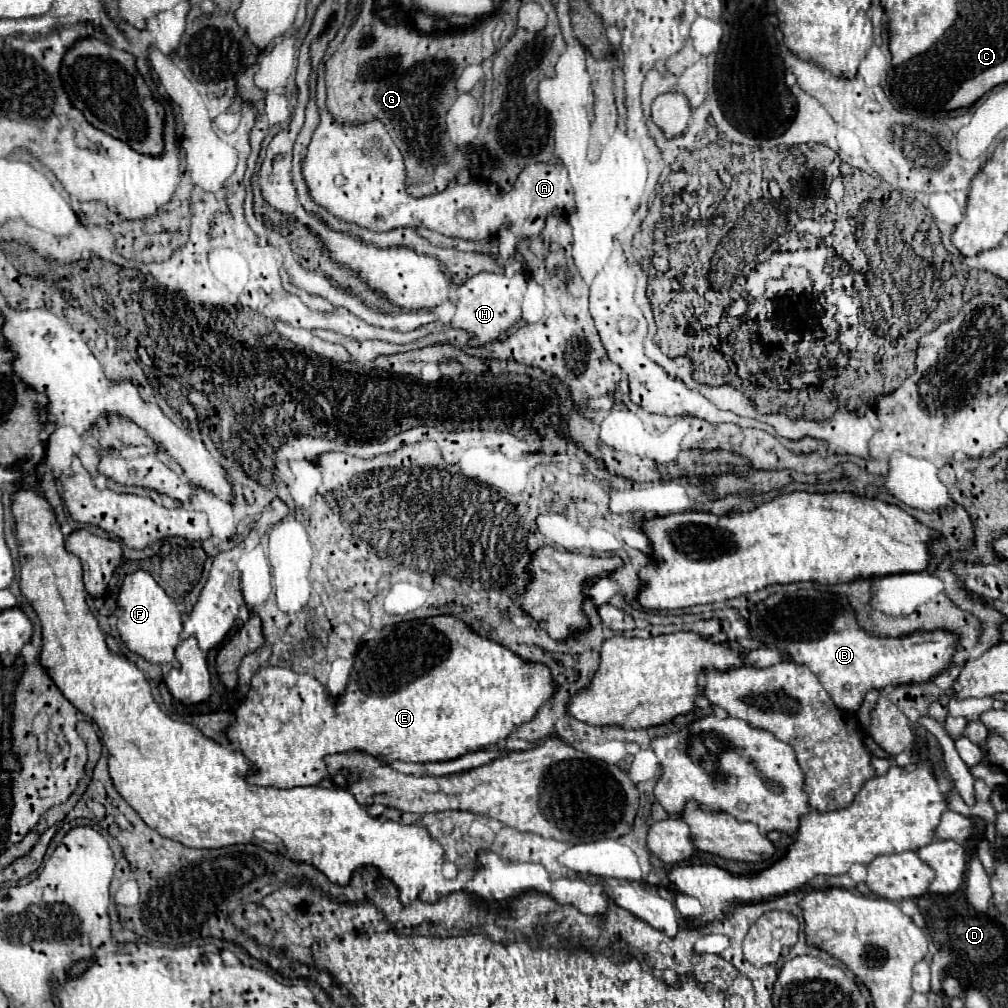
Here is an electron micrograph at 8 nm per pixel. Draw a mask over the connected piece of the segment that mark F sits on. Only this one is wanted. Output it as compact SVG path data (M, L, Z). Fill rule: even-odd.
M136 571L126 575L120 595L118 595L118 633L126 647L142 655L150 663L170 663L177 666L175 657L176 645L180 643L182 619L178 605L164 593L164 589L152 579L148 571Z

